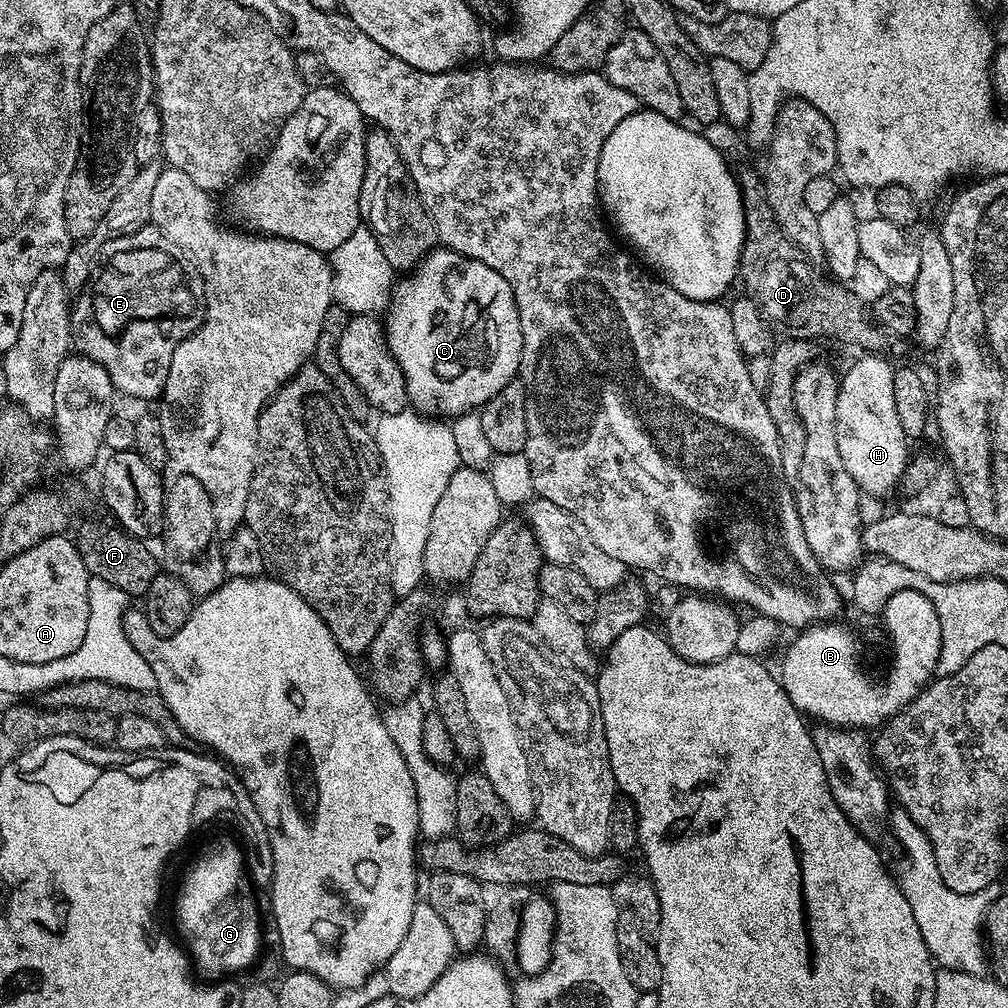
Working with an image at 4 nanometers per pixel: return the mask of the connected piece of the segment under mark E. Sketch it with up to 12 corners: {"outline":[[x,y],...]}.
{"outline":[[154,226],[114,238],[70,308],[83,355],[163,397],[204,283]]}

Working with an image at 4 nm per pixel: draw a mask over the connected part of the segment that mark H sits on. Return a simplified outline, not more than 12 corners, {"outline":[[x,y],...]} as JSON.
{"outline":[[860,357],[839,377],[838,454],[861,493],[904,477],[910,438],[893,365]]}

